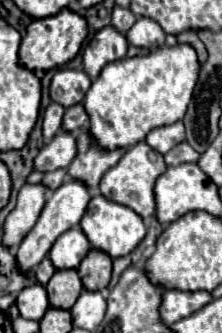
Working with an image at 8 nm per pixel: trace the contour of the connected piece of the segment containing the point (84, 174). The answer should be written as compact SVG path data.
M84 128L80 138L78 138L78 156L72 160L72 164L68 166L68 176L74 180L82 180L82 184L86 184L92 192L98 190L98 182L104 176L104 172L108 168L112 168L114 164L118 164L120 156L124 154L124 150L112 150L106 152L102 148L98 148L88 130Z

